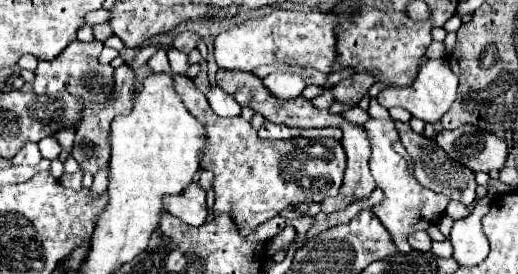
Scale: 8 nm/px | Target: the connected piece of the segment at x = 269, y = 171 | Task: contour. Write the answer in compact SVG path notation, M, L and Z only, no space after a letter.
M173 75L175 91L183 97L189 111L205 125L207 129L207 145L201 157L201 167L213 171L215 175L215 205L213 215L229 215L239 233L243 236L255 230L261 223L279 215L289 205L323 201L329 195L337 195L341 187L341 177L345 173L345 151L335 139L261 139L249 121L243 117L219 117L209 105L203 93L195 87L189 77Z

